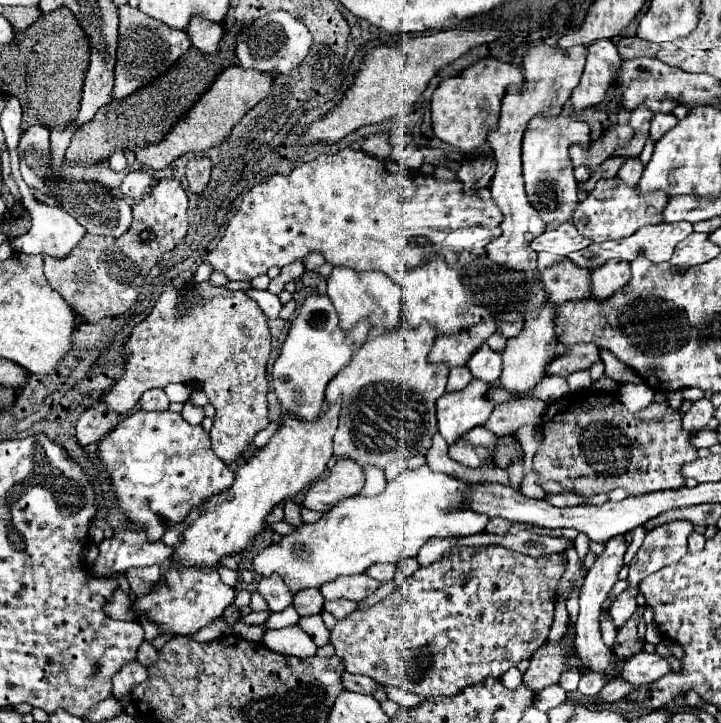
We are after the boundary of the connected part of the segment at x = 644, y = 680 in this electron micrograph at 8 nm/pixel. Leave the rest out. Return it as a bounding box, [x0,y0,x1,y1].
[620,651,670,687]

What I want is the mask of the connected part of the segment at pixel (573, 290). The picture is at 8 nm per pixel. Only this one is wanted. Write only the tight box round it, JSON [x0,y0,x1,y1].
[542,259,590,303]

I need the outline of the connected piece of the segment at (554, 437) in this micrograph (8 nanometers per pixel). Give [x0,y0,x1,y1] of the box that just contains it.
[534,393,698,497]

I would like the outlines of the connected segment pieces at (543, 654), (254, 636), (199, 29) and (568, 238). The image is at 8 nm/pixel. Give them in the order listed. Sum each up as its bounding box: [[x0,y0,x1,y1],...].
[[524,635,582,693],[232,623,264,641],[188,17,224,55],[532,223,590,257]]

